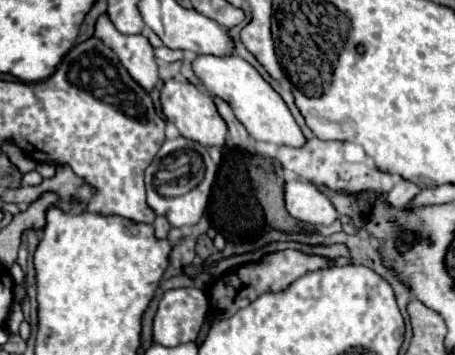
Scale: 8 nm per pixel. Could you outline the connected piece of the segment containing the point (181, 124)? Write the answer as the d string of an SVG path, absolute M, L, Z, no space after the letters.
M166 79L162 89L160 89L160 105L162 105L162 113L166 115L166 119L176 125L176 129L180 131L182 137L196 141L204 147L210 147L210 145L220 147L226 143L226 131L228 129L226 129L224 119L218 115L212 97L204 95L194 83Z

